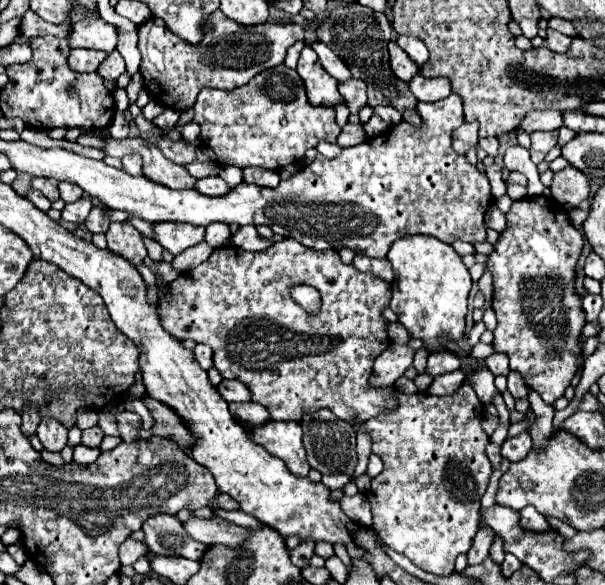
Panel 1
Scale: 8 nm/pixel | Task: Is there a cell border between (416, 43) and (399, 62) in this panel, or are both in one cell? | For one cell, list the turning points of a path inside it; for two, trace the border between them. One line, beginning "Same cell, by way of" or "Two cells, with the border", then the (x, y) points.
Two cells, with the border (394, 40), (420, 68)

